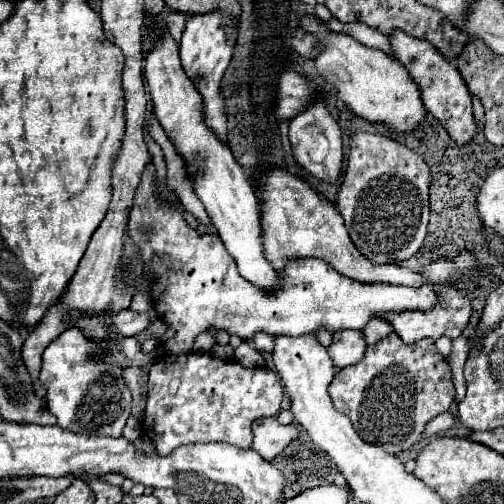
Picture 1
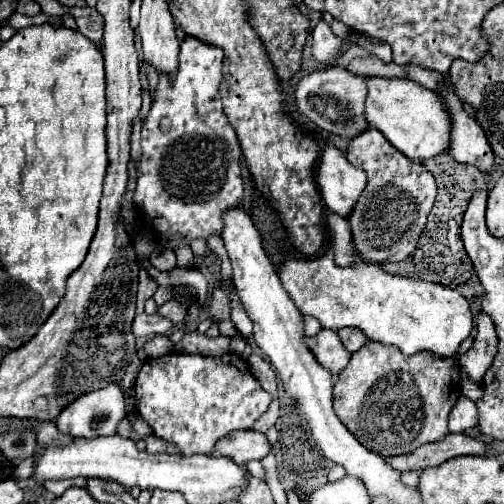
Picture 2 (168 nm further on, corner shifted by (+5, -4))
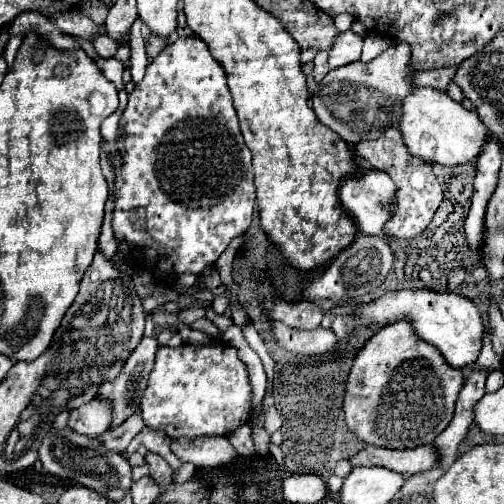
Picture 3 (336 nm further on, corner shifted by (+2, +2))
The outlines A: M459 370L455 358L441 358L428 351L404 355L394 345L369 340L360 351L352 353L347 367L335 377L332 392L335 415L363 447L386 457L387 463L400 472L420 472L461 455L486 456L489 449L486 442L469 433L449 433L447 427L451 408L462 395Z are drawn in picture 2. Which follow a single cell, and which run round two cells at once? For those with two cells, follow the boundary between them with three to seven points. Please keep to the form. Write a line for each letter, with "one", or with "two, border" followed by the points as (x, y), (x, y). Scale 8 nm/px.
A: two, border (449, 433), (439, 440), (421, 444), (411, 452), (386, 458)

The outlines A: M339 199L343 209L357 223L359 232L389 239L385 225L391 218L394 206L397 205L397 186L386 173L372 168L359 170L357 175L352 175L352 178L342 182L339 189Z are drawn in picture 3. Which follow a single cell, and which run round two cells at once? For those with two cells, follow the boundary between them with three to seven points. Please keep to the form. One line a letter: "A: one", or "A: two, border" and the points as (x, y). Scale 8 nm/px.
A: one

